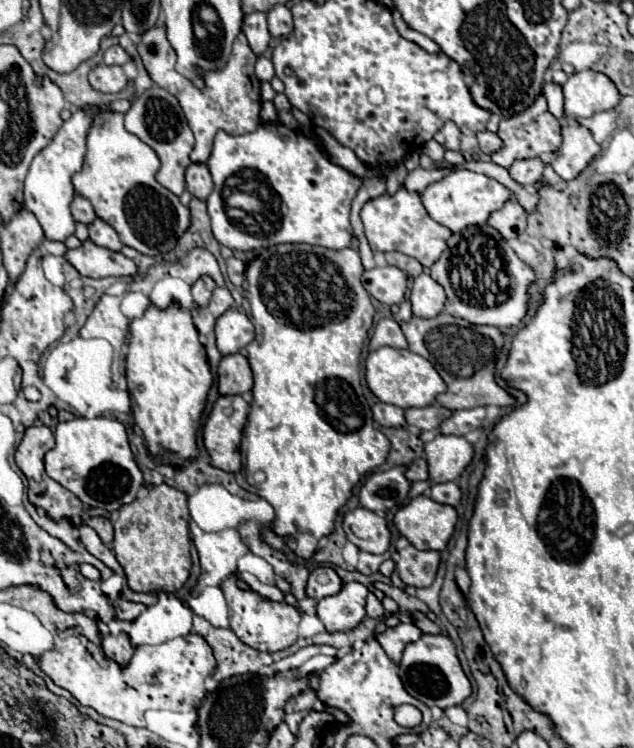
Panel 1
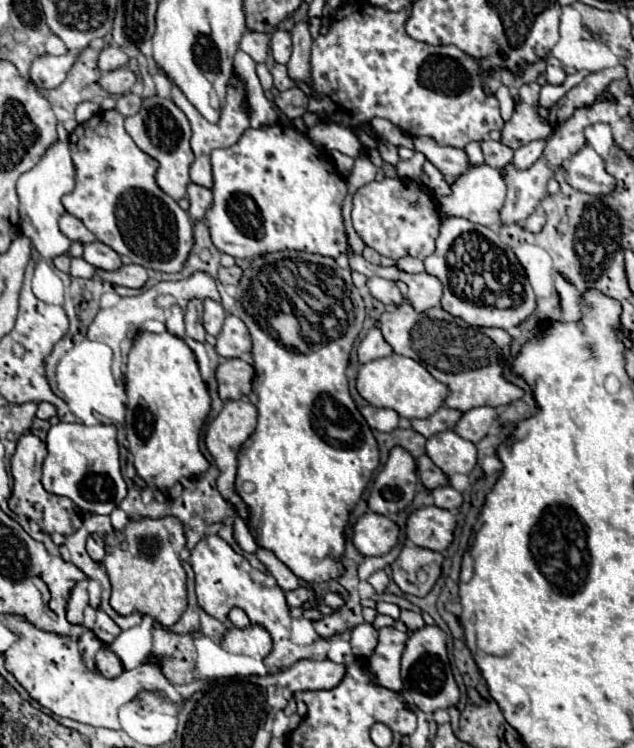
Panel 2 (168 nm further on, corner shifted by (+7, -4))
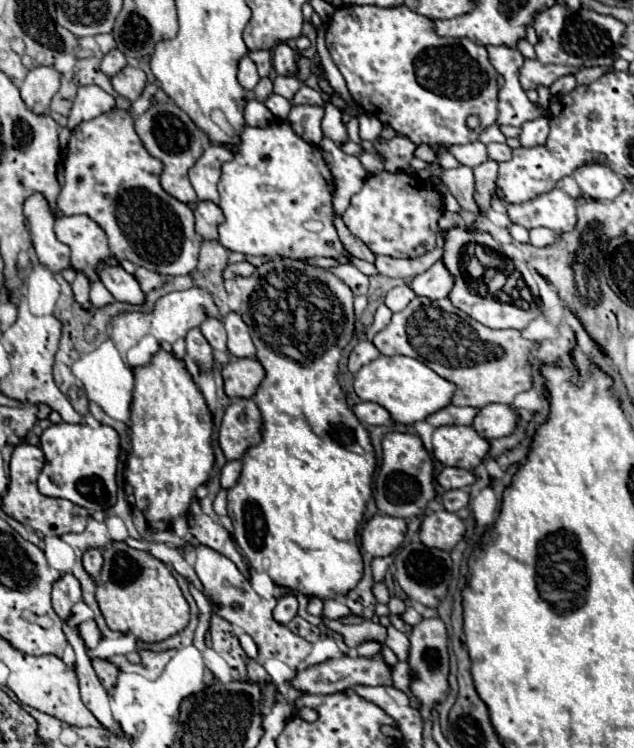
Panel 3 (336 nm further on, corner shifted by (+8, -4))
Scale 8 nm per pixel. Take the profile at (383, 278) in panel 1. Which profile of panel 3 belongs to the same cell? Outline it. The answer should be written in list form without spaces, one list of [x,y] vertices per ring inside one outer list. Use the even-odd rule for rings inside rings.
[[[402,284],[402,286],[392,288],[392,290],[386,294],[384,304],[386,304],[392,312],[400,312],[400,310],[404,310],[404,308],[408,306],[408,302],[410,302],[414,296],[416,296],[416,294],[412,292],[412,288],[406,286],[406,284]]]

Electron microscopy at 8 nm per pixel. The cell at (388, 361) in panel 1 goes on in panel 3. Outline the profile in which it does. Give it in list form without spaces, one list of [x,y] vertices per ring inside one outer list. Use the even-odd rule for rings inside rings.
[[[380,356],[374,362],[360,368],[354,380],[354,390],[360,396],[360,400],[384,406],[396,422],[414,424],[418,420],[426,420],[430,414],[448,406],[456,386],[414,358]]]

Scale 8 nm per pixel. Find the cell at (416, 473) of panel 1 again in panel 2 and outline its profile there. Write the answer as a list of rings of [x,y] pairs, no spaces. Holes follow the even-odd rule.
[[[419,456],[417,458],[417,466],[419,466],[419,480],[425,488],[433,490],[437,486],[449,486],[449,478],[431,462],[429,456]]]

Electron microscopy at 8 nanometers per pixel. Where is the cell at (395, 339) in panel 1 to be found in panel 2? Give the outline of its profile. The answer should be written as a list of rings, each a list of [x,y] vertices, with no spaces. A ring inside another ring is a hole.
[[[371,328],[371,330],[367,332],[367,336],[361,340],[359,348],[357,348],[359,364],[371,362],[373,358],[383,358],[383,356],[389,356],[389,354],[393,354],[393,350],[391,350],[391,346],[383,340],[381,330],[377,330],[377,328]]]

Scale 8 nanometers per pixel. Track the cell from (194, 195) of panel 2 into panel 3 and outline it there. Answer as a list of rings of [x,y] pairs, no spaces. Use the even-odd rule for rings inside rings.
[[[198,200],[198,202],[196,202],[194,216],[196,216],[196,232],[198,232],[204,240],[208,240],[208,238],[218,238],[216,228],[218,228],[218,224],[224,220],[224,216],[220,214],[220,208],[218,208],[214,202]]]

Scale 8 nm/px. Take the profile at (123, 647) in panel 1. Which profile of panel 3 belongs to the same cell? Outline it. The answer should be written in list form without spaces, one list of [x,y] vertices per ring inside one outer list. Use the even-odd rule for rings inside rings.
[[[92,660],[92,666],[94,666],[94,670],[96,670],[96,676],[100,678],[100,682],[102,682],[102,686],[106,688],[106,690],[110,690],[110,688],[114,688],[114,684],[116,684],[116,678],[118,678],[118,668],[112,664],[112,662],[108,662],[108,660]]]

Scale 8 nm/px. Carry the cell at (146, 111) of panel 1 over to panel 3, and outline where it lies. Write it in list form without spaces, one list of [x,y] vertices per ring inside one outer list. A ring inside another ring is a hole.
[[[152,102],[152,106],[134,120],[134,128],[136,128],[136,134],[140,136],[144,148],[164,164],[164,170],[160,174],[162,188],[170,196],[178,198],[180,202],[196,202],[198,198],[188,180],[188,170],[194,166],[196,158],[202,154],[202,148],[204,148],[202,130],[174,102],[164,102],[164,104]]]

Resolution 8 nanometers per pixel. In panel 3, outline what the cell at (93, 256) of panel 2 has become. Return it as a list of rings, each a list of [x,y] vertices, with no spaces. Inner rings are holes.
[[[100,262],[98,276],[116,300],[128,302],[128,304],[142,304],[144,302],[144,292],[140,290],[138,282],[122,266],[118,266],[118,264],[112,266],[112,264]]]

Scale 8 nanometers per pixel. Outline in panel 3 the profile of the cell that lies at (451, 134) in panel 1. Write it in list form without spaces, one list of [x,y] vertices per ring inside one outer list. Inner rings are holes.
[[[430,162],[428,168],[420,170],[418,176],[422,180],[430,180],[432,176],[438,176],[450,190],[450,194],[458,200],[458,204],[468,210],[468,212],[478,212],[476,202],[472,202],[472,190],[474,190],[474,176],[472,168],[468,166],[458,166],[452,170],[446,170],[440,166],[440,162]]]

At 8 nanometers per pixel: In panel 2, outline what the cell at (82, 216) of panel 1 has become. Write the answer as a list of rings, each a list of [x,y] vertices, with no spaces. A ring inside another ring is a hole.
[[[63,214],[63,216],[61,216],[59,228],[61,228],[61,232],[63,232],[69,240],[75,240],[75,242],[81,242],[81,244],[89,244],[89,242],[97,240],[97,238],[85,228],[85,224],[83,224],[79,218],[71,216],[71,214]]]

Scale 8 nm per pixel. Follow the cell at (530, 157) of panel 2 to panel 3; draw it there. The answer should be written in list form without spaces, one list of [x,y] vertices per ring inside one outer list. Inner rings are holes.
[[[548,116],[536,118],[532,122],[524,122],[522,134],[518,136],[518,140],[524,148],[540,146],[540,144],[546,142],[546,138],[548,138]]]

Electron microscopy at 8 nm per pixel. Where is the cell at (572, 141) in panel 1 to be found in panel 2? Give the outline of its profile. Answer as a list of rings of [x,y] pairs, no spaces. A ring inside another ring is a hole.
[[[585,146],[571,156],[565,164],[565,172],[567,182],[581,192],[607,196],[615,190],[615,178],[605,172],[603,158],[591,146]]]

